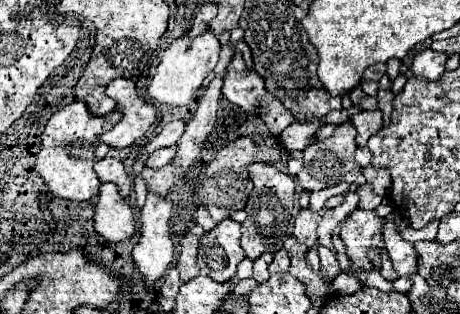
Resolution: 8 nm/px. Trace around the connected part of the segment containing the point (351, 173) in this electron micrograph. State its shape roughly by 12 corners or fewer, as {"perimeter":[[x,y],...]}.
{"perimeter":[[351,121],[303,149],[305,191],[363,185]]}

